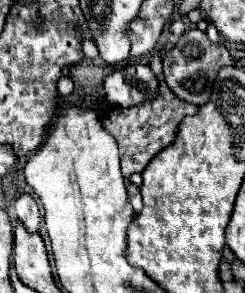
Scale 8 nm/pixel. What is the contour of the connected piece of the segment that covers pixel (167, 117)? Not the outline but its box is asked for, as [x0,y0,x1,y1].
[101,82,197,178]

